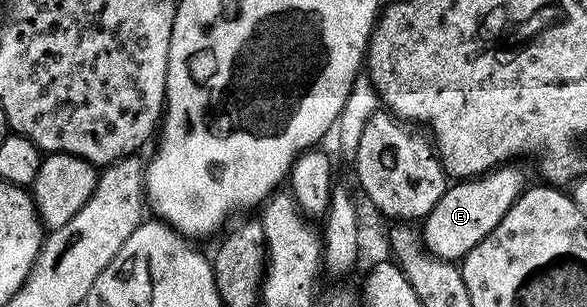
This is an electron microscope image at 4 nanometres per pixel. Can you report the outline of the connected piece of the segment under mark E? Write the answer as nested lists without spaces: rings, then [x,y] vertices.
[[[509,162],[485,172],[483,176],[449,186],[442,198],[438,198],[438,206],[434,206],[432,213],[422,221],[424,247],[433,252],[439,260],[463,261],[464,255],[474,250],[474,246],[478,246],[478,242],[482,242],[482,238],[486,238],[486,234],[490,234],[490,230],[494,230],[494,226],[502,222],[510,206],[524,191],[524,172],[515,168],[516,166],[515,163]]]

